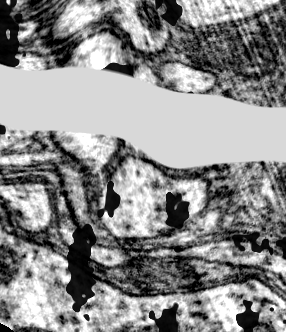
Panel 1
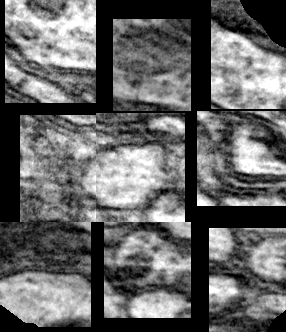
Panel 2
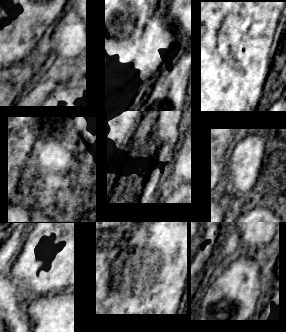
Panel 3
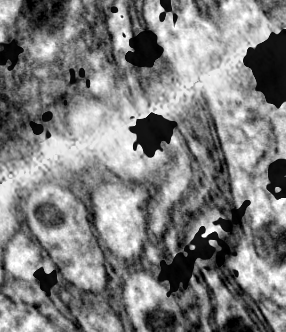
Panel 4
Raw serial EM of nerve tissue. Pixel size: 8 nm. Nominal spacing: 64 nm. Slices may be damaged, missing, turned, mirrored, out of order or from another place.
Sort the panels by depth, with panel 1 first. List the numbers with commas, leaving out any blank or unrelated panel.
1, 2, 4, 3

